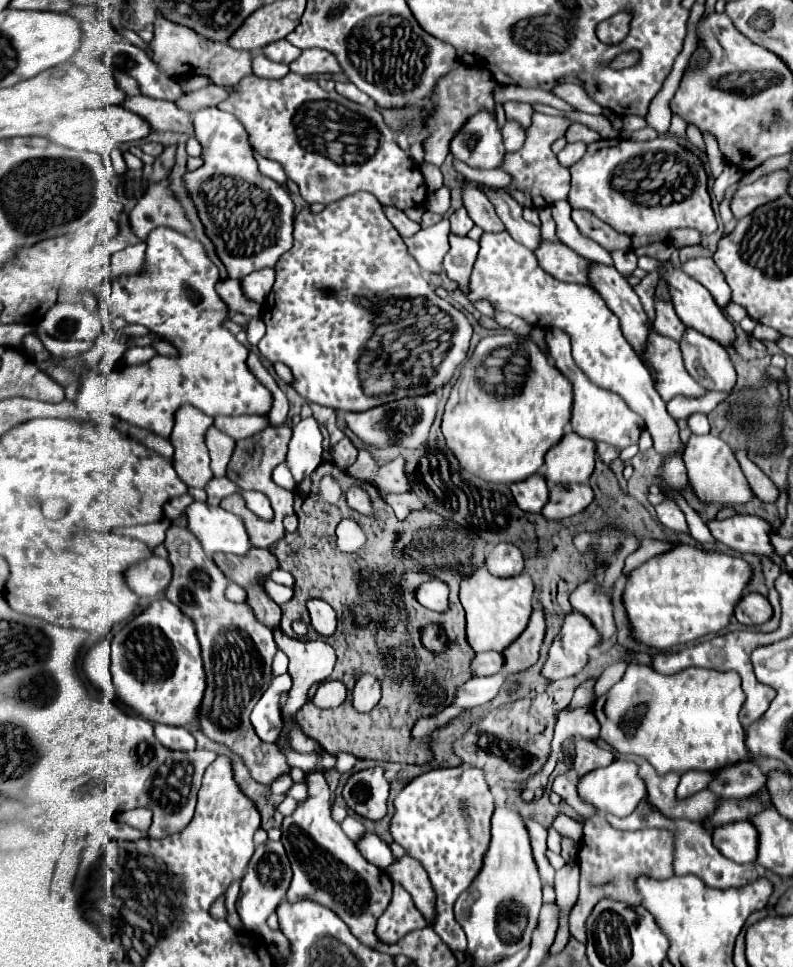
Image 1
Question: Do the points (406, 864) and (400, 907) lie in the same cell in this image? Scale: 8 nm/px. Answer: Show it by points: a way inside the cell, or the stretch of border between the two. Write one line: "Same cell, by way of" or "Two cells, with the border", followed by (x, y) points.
Two cells, with the border (394, 883), (401, 883), (401, 886), (411, 894), (415, 906), (428, 920), (428, 925)

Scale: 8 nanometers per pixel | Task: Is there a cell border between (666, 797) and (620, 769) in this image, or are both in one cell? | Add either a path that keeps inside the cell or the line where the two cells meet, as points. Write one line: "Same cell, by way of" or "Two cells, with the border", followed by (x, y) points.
Two cells, with the border (624, 756), (627, 760), (630, 760), (631, 762), (636, 762), (637, 766), (639, 766), (641, 778), (644, 778), (645, 784), (648, 785), (647, 797)

